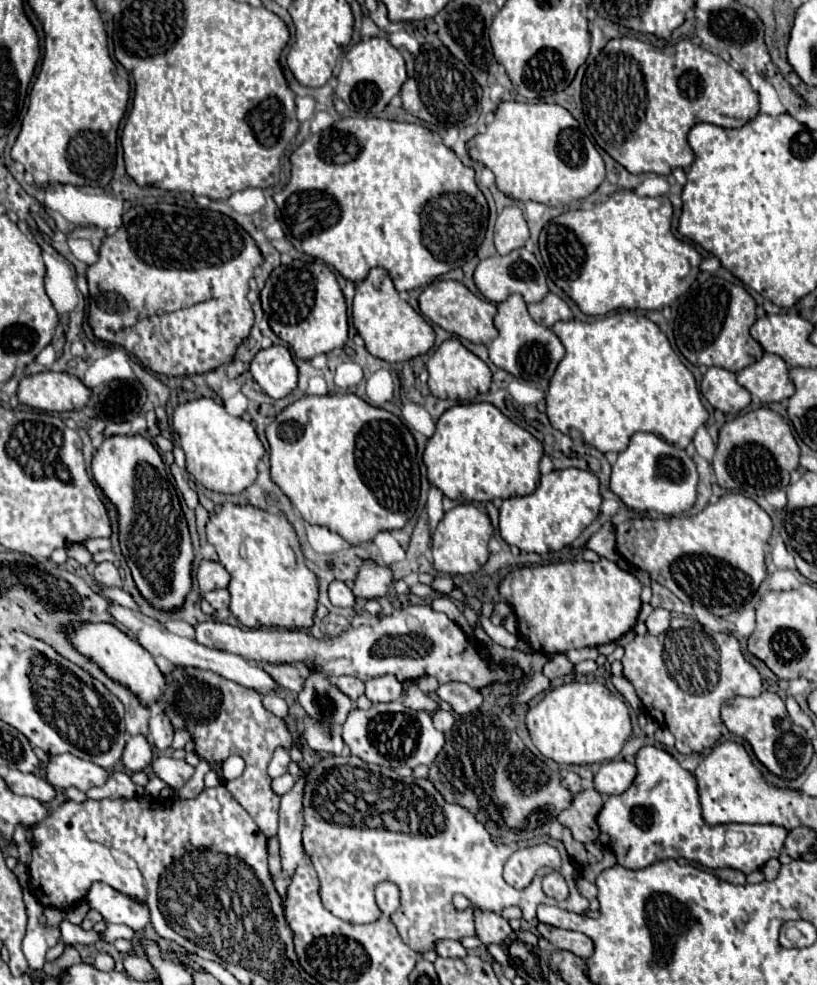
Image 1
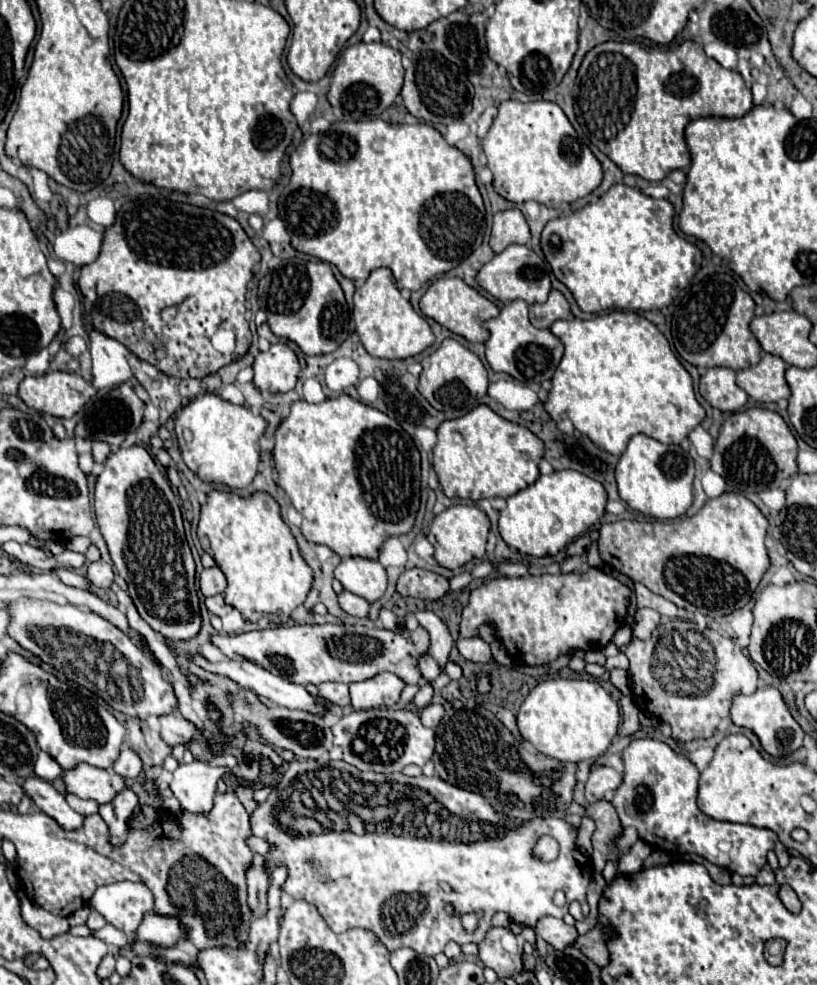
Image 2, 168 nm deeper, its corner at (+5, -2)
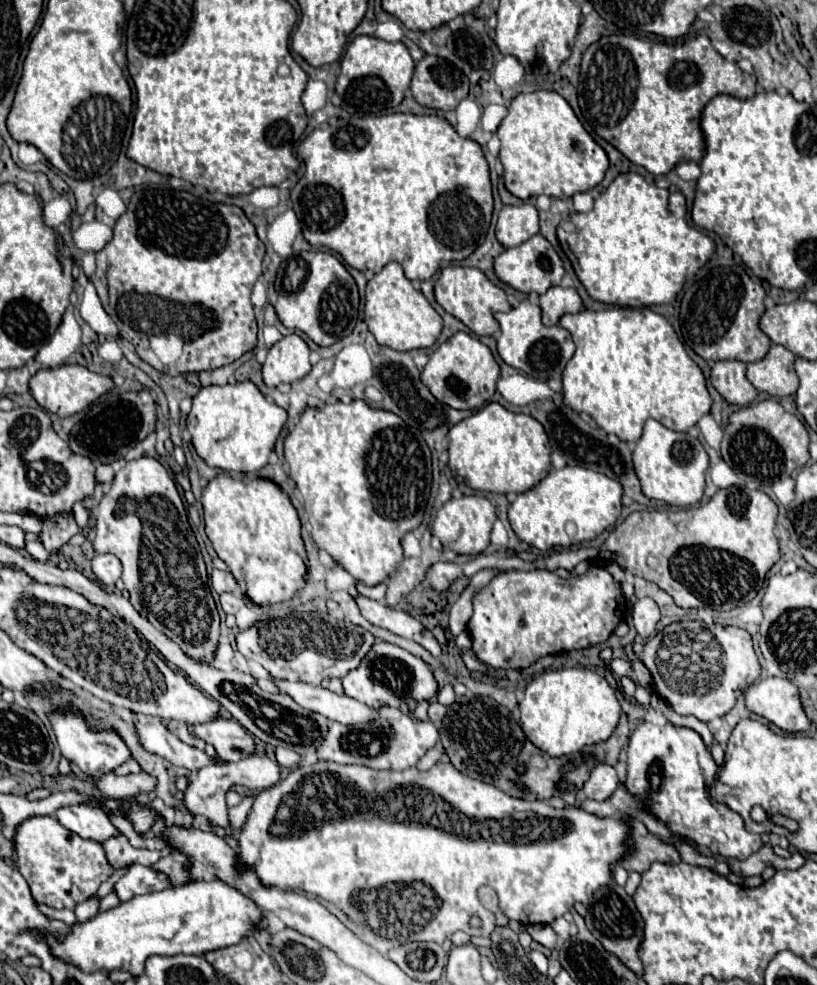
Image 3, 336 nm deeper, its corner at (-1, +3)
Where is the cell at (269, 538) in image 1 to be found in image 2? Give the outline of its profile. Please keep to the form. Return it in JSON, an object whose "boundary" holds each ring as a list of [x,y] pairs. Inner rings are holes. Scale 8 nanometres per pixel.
{"boundary":[[[210,491],[200,511],[198,539],[228,579],[226,603],[236,607],[245,620],[257,622],[268,617],[274,623],[284,623],[304,603],[312,587],[312,569],[298,555],[296,539],[282,521],[280,505],[272,495],[238,497],[230,491]]]}

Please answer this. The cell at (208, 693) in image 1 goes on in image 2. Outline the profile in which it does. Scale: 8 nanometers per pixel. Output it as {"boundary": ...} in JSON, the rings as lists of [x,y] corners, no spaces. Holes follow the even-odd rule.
{"boundary":[[[238,787],[236,789],[236,795],[238,795],[238,799],[242,801],[242,805],[246,807],[246,811],[250,813],[250,811],[254,811],[254,807],[256,807],[256,801],[252,799],[252,789],[250,787]]]}

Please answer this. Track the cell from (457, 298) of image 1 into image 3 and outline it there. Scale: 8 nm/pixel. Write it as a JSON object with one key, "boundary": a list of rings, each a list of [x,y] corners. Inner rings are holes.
{"boundary":[[[464,266],[442,268],[440,278],[434,284],[434,294],[436,294],[436,302],[448,314],[462,320],[478,336],[496,334],[498,332],[498,322],[494,320],[494,314],[510,310],[506,292],[502,288],[494,286],[478,268],[464,268]]]}

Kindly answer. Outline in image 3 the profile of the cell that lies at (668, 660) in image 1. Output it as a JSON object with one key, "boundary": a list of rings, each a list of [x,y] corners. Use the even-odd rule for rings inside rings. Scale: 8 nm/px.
{"boundary":[[[674,622],[648,642],[634,644],[634,654],[644,662],[652,674],[654,692],[664,698],[674,712],[692,714],[702,722],[722,718],[730,712],[738,696],[760,676],[760,664],[752,648],[752,638],[746,630],[734,626],[708,626],[704,622]]]}

